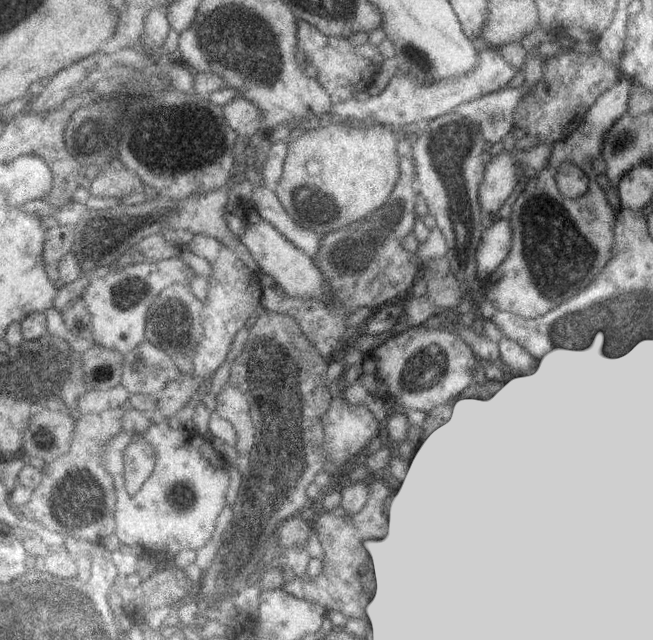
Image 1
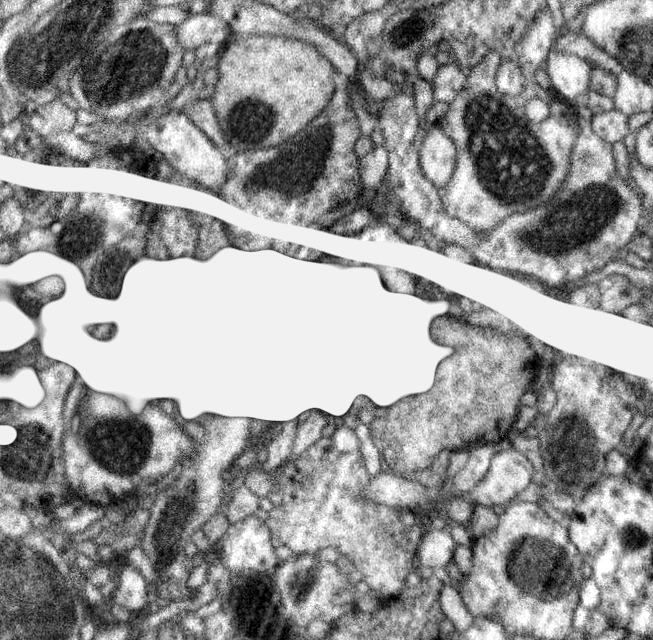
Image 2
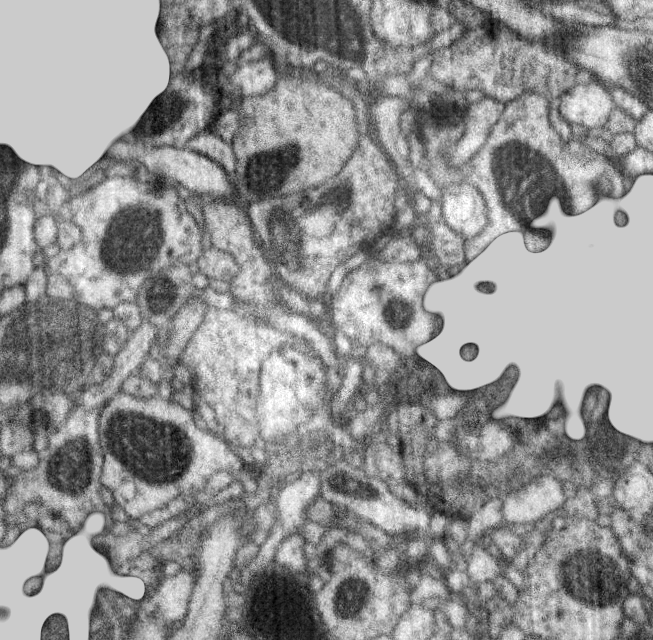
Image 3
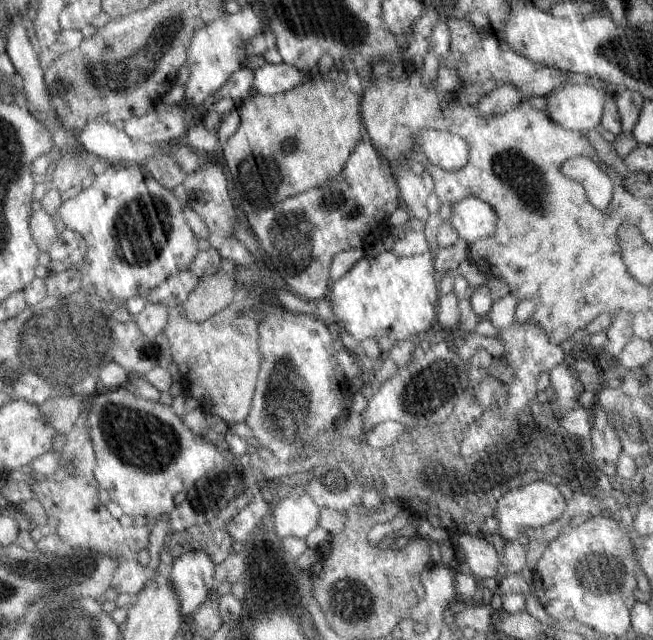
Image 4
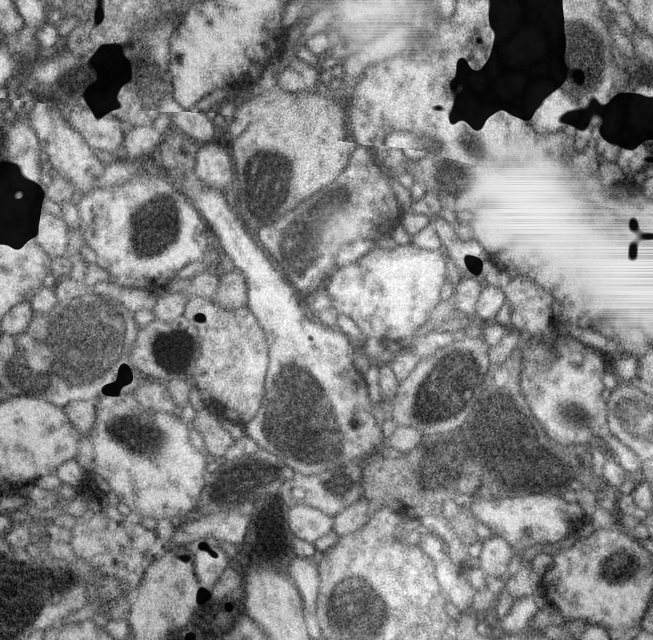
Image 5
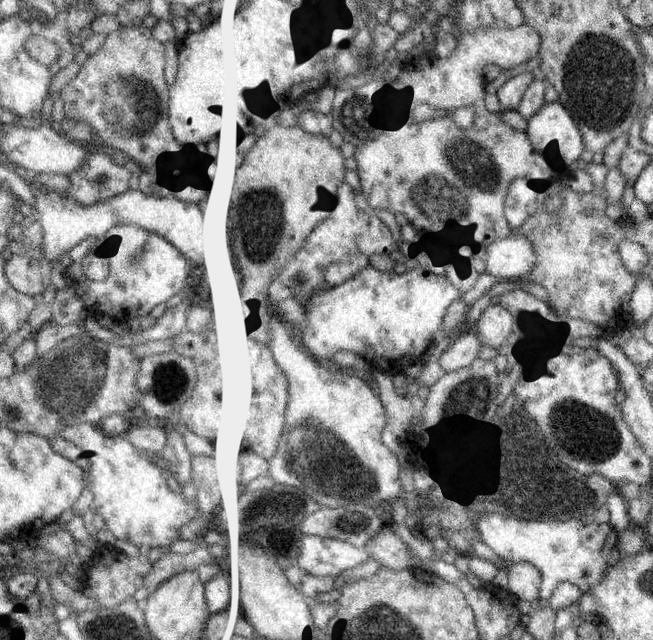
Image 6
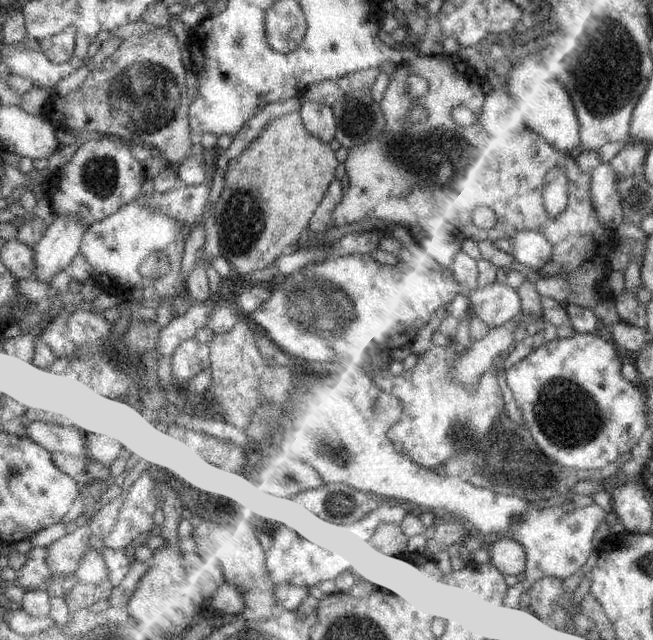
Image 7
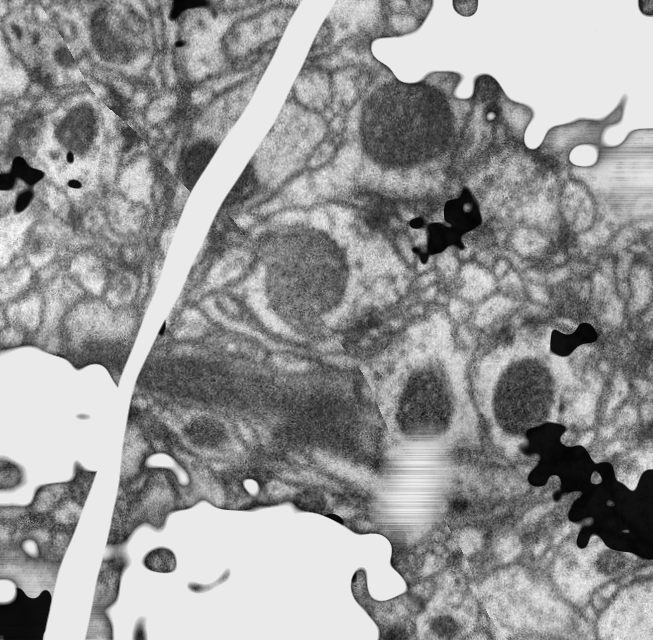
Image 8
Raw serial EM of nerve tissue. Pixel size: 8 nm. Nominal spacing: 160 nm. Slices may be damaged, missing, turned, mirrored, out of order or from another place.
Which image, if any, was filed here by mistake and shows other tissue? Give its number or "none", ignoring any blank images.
none

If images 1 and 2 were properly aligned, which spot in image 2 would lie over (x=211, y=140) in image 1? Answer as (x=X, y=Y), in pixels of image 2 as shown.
(x=152, y=59)

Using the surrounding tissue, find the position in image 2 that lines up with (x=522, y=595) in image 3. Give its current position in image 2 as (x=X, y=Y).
(x=483, y=578)

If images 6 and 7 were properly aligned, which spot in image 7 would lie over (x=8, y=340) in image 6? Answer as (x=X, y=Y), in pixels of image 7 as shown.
(x=25, y=322)

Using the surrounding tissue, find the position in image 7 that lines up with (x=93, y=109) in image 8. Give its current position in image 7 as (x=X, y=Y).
(x=102, y=157)

